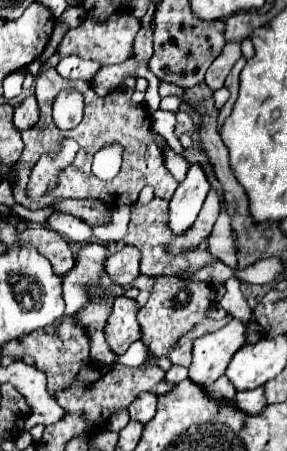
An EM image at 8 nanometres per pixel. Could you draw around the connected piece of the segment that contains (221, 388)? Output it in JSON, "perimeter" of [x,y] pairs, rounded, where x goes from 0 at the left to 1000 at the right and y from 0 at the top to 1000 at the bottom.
{"perimeter":[[[770,834],[756,847],[742,847],[742,856],[721,860],[728,865],[728,878],[742,882],[770,882],[770,887],[798,887],[798,891],[819,891],[819,860],[812,851],[791,843],[791,834]]]}

